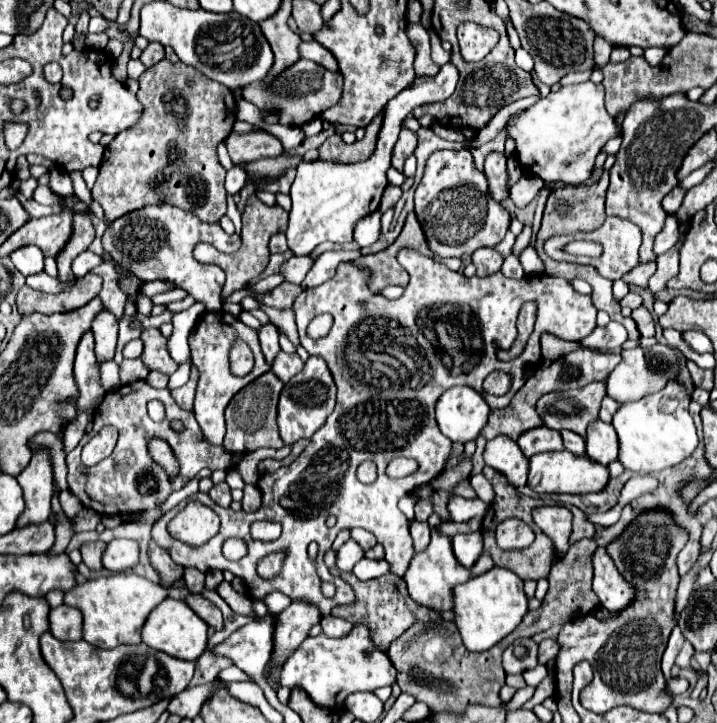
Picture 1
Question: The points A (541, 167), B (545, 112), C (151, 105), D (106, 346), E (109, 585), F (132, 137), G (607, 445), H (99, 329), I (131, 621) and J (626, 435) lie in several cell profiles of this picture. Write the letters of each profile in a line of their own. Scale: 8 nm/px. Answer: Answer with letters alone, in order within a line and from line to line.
A B
C F
D H
E I
G
J

